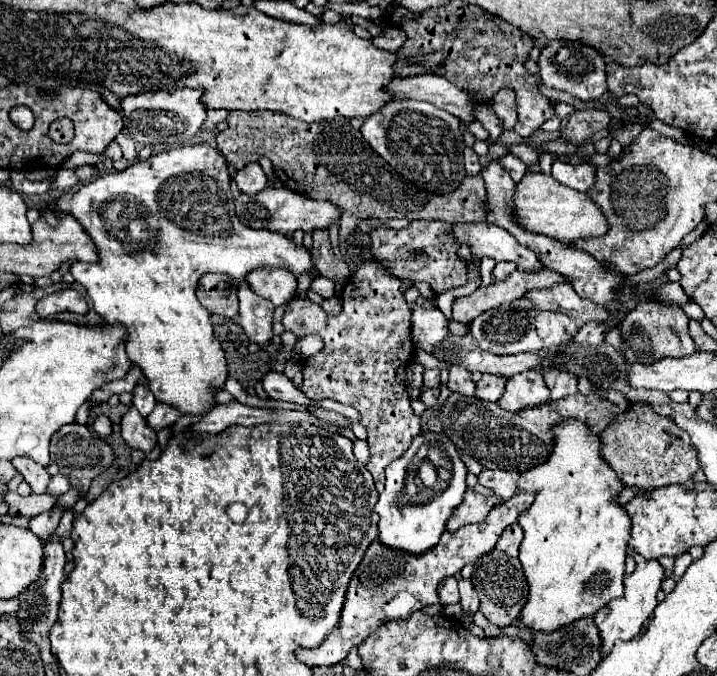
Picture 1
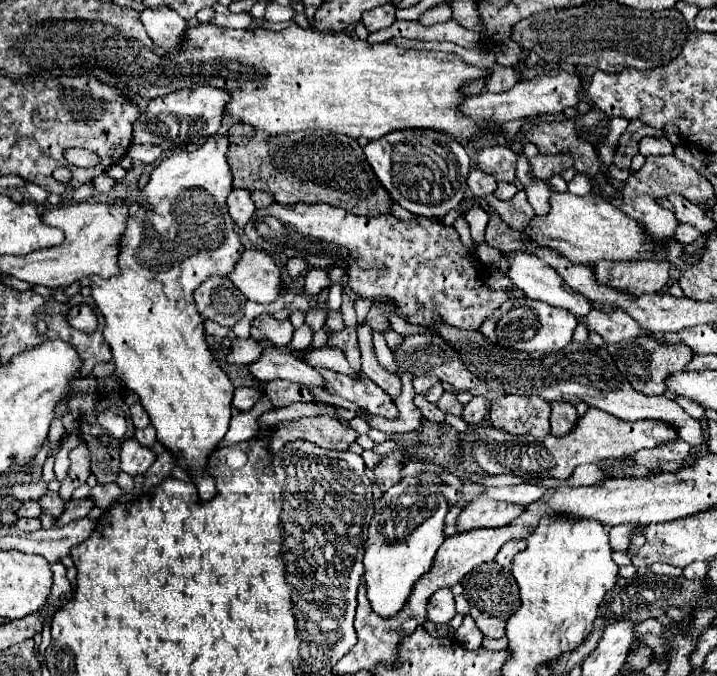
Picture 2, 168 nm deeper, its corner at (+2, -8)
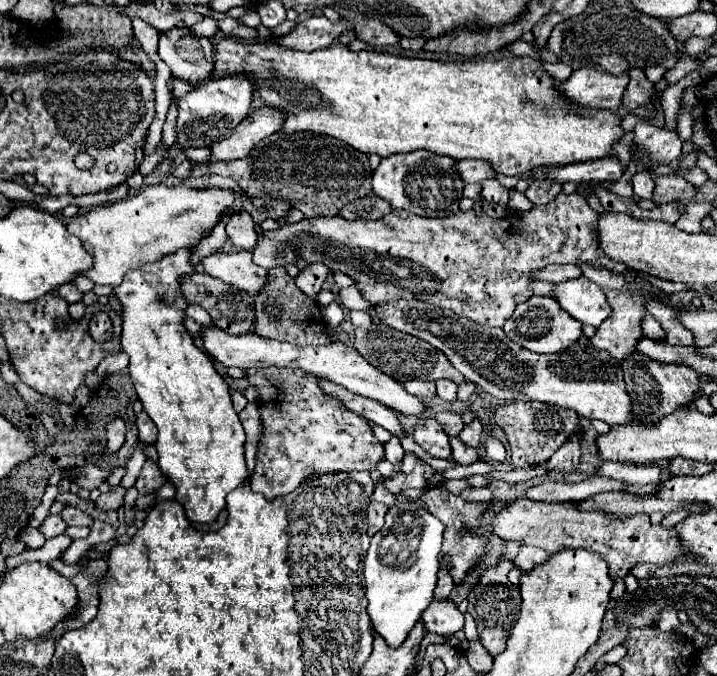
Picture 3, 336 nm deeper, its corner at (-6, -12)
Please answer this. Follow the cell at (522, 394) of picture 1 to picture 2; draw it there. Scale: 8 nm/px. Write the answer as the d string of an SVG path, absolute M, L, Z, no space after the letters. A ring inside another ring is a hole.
M506 394L490 402L490 422L494 428L500 428L512 436L534 436L544 438L550 434L550 404L538 396L514 396Z

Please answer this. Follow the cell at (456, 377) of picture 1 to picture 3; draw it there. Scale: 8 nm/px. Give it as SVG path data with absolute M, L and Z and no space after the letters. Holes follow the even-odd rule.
M438 412L436 414L436 420L440 422L440 426L444 428L444 432L448 436L458 436L458 432L464 428L464 422L462 422L462 416L456 414L456 412Z

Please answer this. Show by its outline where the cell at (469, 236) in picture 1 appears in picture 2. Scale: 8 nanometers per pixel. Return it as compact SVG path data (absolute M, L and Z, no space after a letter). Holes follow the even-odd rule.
M510 252L510 270L508 276L510 280L528 296L534 300L542 300L550 306L558 306L564 310L570 310L576 318L584 318L594 306L586 296L580 296L578 292L572 292L572 288L568 288L568 284L564 284L564 280L560 278L560 274L556 270L550 268L550 264L544 264L544 260L540 260L538 256L530 256L524 252Z

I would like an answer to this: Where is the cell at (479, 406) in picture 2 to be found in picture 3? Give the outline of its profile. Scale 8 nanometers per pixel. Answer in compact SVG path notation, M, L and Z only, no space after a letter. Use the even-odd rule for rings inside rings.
M476 418L476 420L472 420L472 424L464 426L464 430L460 432L460 440L464 440L464 444L468 444L468 446L472 446L472 448L478 448L480 442L482 442L482 436L480 436L482 430L484 430L484 426L482 426L482 422Z

